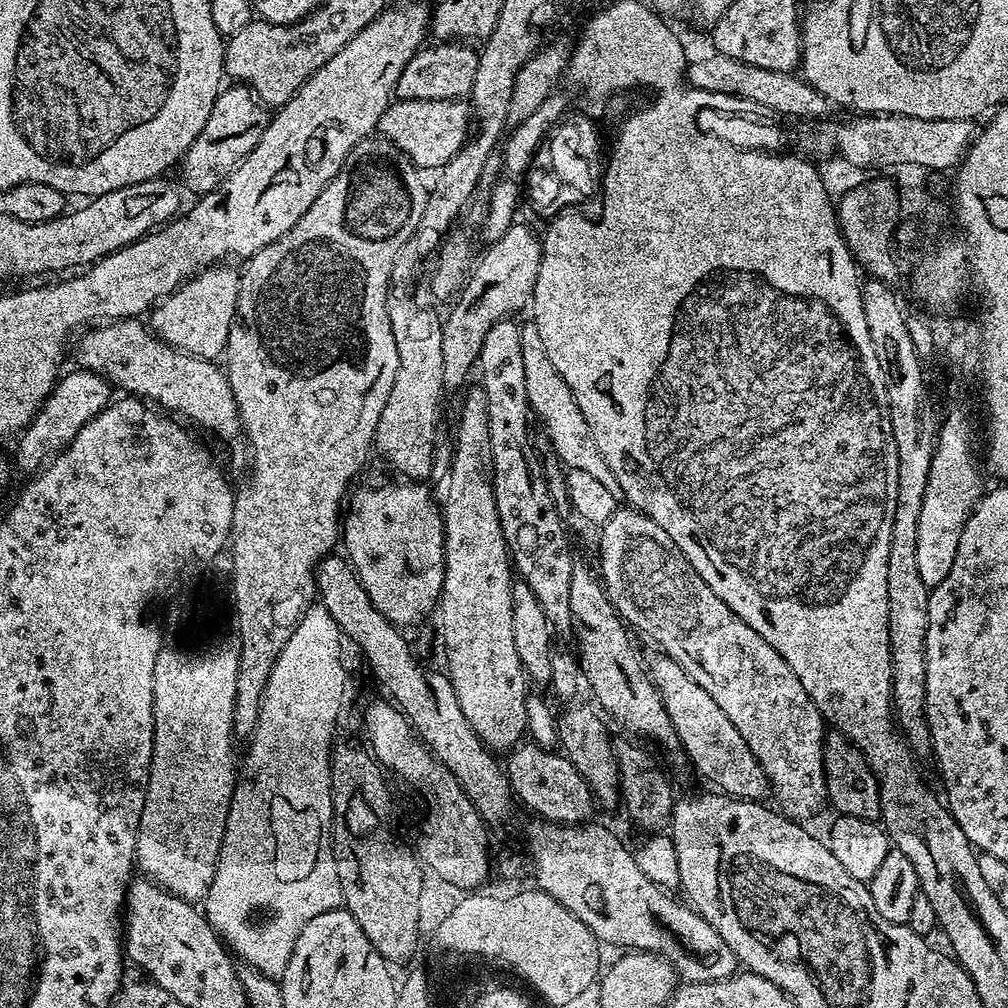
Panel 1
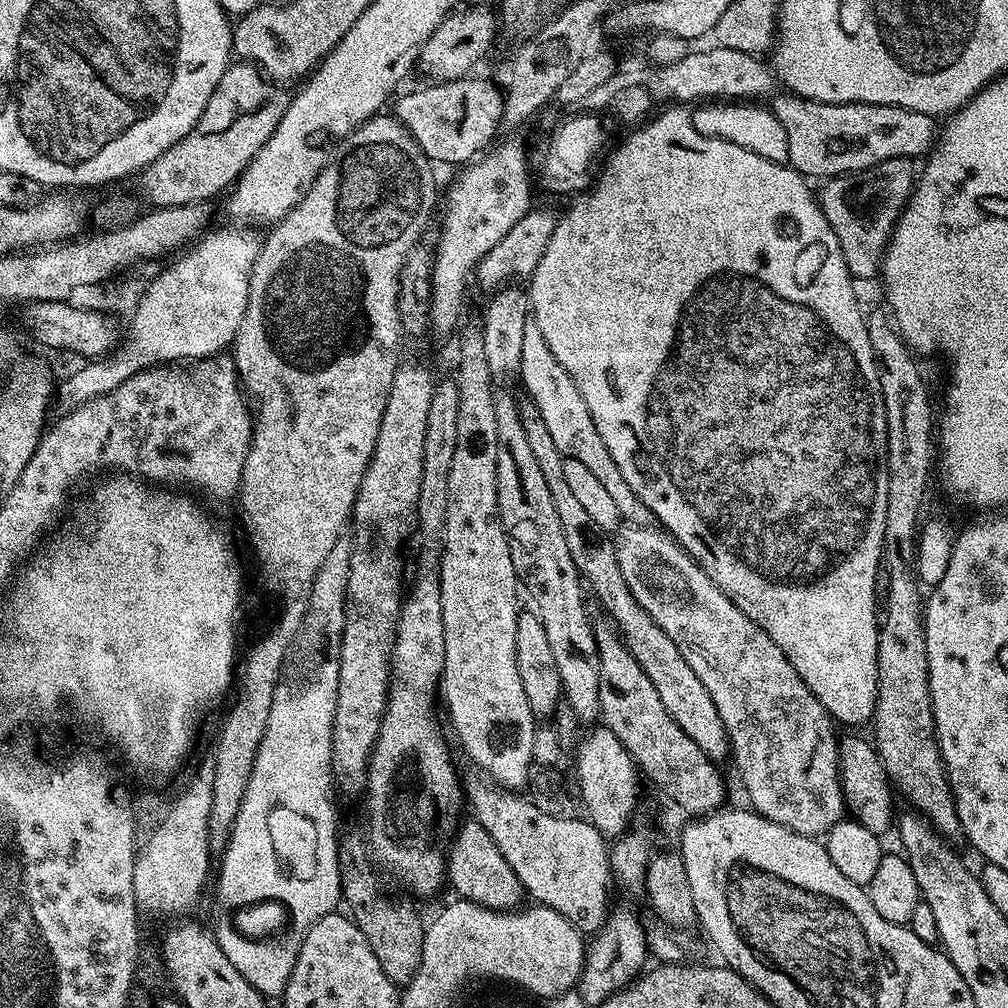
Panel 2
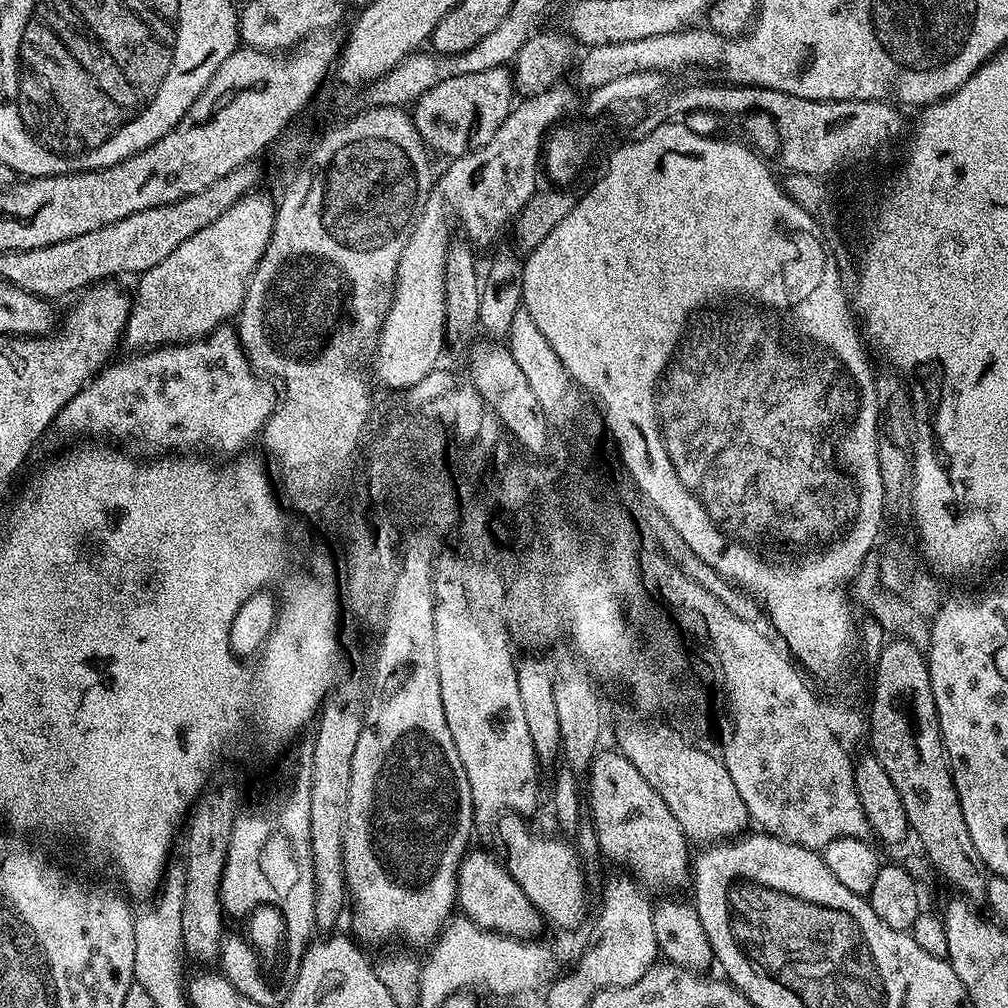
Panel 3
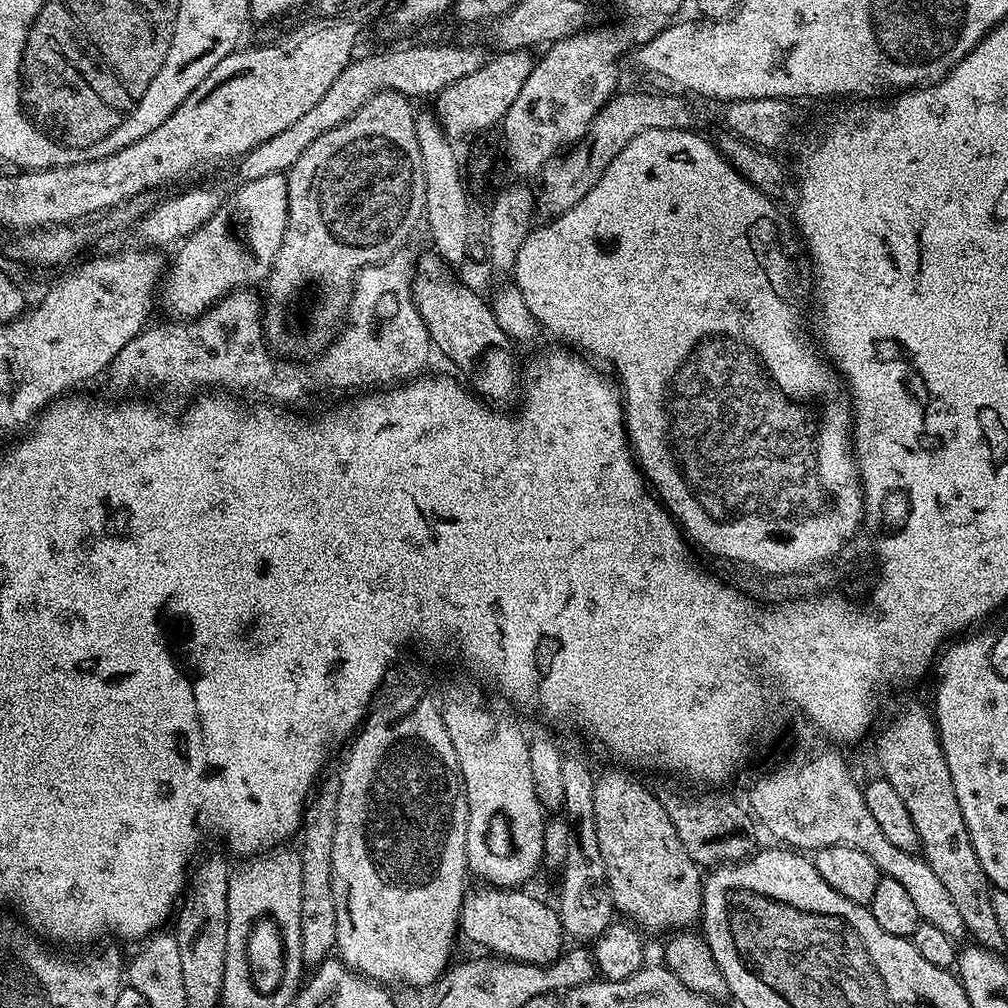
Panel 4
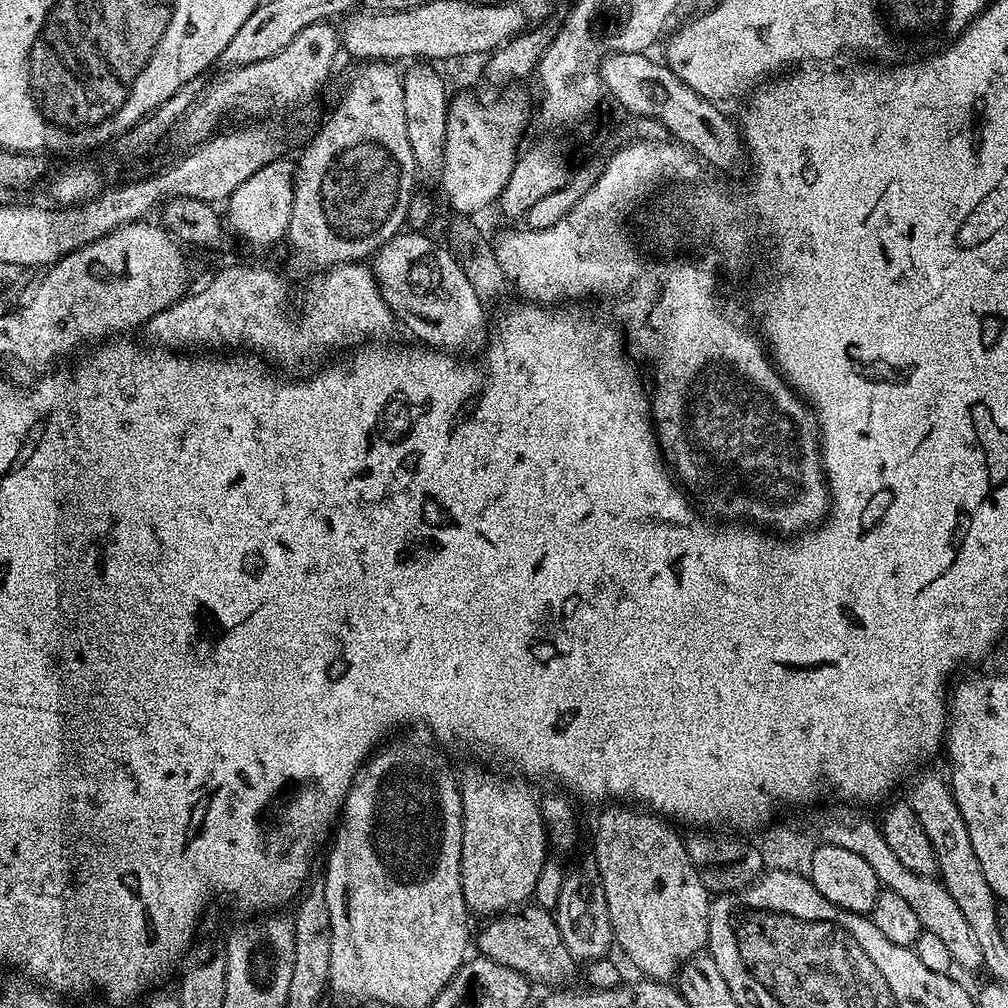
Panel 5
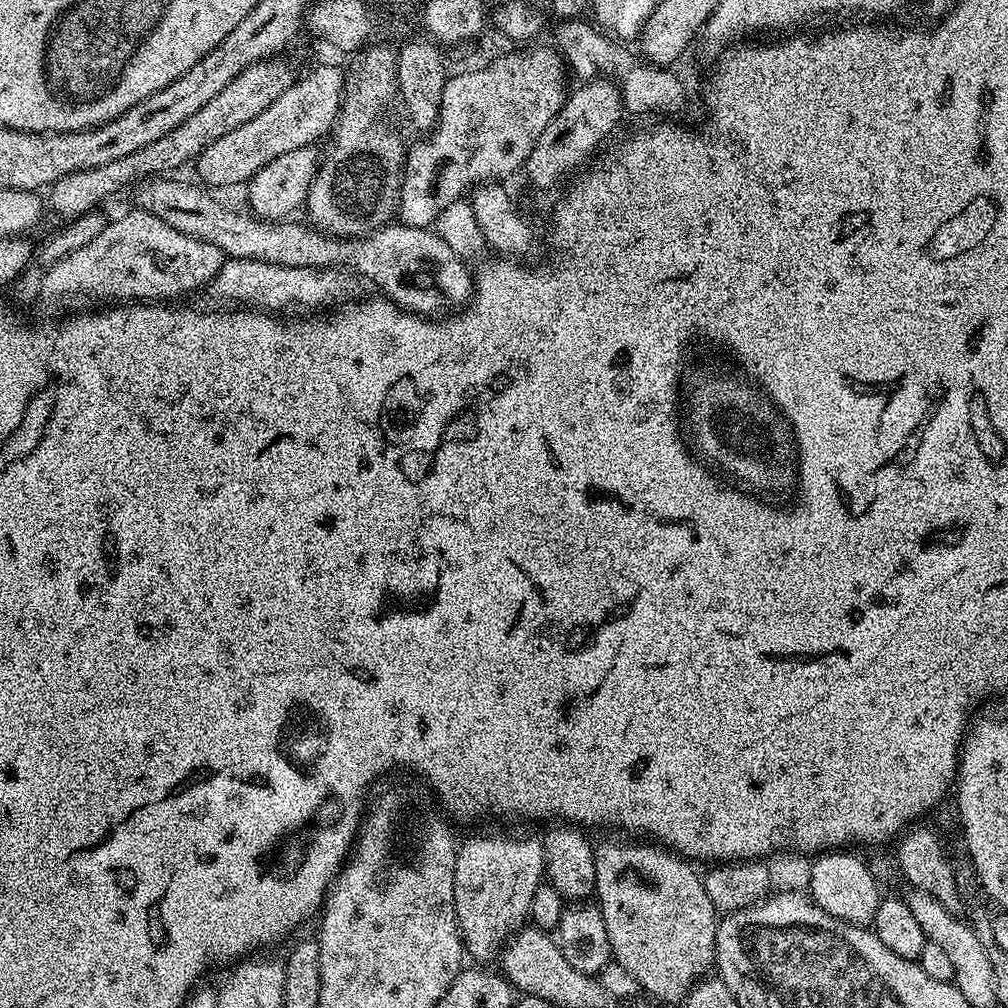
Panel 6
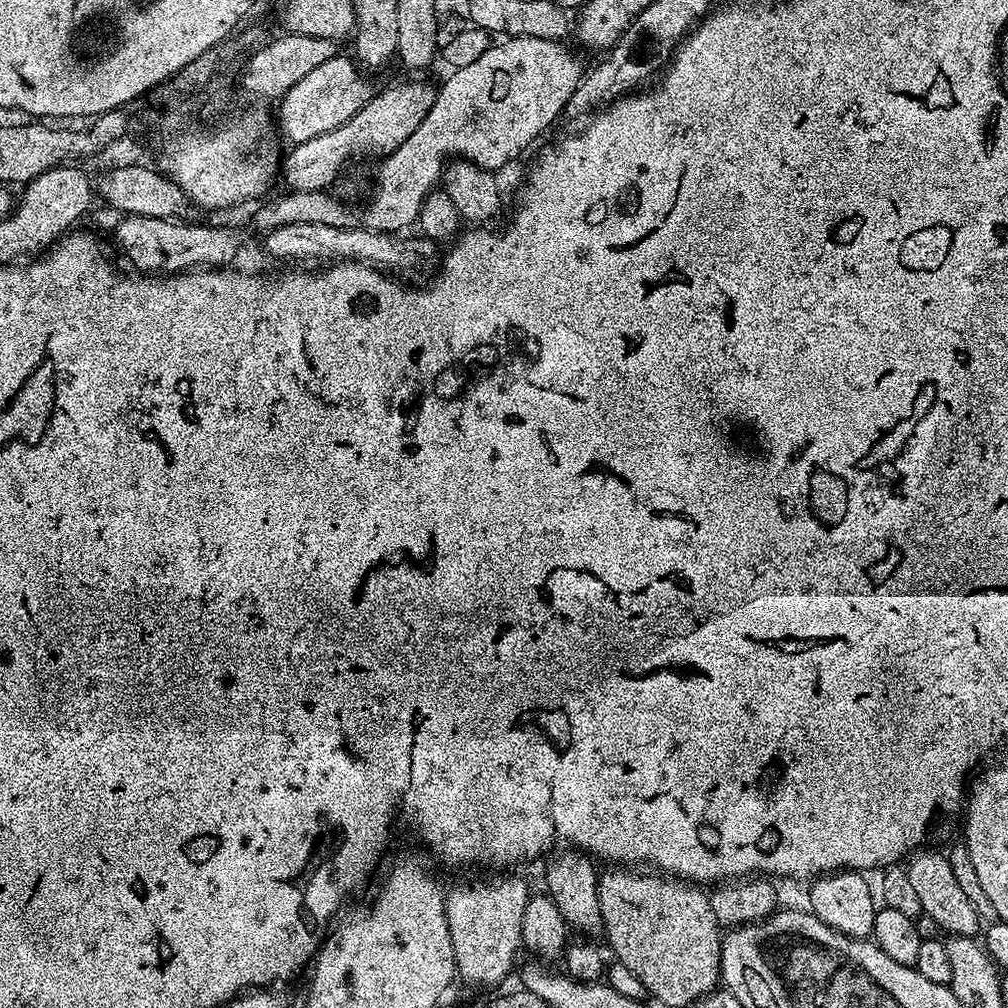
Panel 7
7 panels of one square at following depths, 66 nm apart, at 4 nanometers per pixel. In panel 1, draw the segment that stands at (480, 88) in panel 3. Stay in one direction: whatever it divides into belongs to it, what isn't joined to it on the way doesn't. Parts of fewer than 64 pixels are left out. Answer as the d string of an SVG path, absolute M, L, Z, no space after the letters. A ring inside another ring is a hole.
M393 99L380 119L379 135L398 146L421 170L439 170L467 142L474 117L469 101L454 100L401 100Z

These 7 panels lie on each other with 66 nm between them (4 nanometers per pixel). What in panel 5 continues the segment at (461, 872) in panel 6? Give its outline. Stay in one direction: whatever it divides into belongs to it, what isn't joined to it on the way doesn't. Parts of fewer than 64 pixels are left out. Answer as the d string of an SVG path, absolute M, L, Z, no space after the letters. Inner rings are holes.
M468 772L459 781L464 815L462 894L469 913L481 912L484 918L515 909L535 893L546 859L544 848L549 847L537 797L523 779L508 776Z

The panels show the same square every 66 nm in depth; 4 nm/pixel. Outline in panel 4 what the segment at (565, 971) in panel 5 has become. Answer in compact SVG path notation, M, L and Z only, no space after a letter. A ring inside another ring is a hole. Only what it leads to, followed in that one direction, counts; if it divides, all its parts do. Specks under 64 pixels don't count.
M476 886L480 888L476 888L473 890L465 891L464 893L464 905L462 906L462 910L460 911L460 927L459 931L462 933L463 939L464 936L468 940L473 940L476 944L481 944L484 948L489 948L492 953L497 957L505 958L507 961L515 962L518 964L553 964L558 957L565 951L566 943L564 944L564 940L566 941L566 933L563 928L563 924L560 921L560 916L557 912L557 909L553 907L552 904L543 904L542 901L539 900L536 896L531 896L530 893L524 892L528 890L521 890L520 888L494 888L491 886Z

